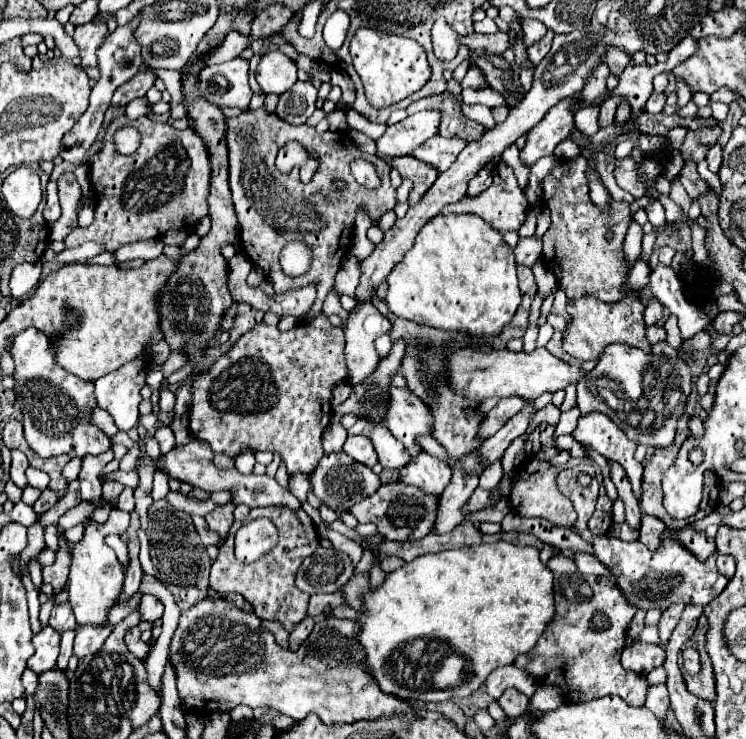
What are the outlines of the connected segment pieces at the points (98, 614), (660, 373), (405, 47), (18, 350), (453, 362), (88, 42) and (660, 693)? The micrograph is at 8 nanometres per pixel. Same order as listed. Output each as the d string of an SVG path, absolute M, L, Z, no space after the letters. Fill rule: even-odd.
M110 511L110 519L104 523L104 525L98 525L98 523L92 523L88 521L86 525L86 533L82 537L80 543L74 545L74 557L72 557L72 567L70 567L70 587L68 587L68 595L70 591L78 593L80 597L78 599L68 599L70 605L72 605L72 611L76 615L76 623L78 625L86 625L86 623L108 623L108 609L118 601L118 595L120 595L120 589L122 589L122 579L124 579L124 567L120 565L116 553L104 543L104 537L108 533L114 533L114 531L126 531L130 525L130 515L124 513L124 511Z
M612 343L606 345L598 365L578 383L578 407L584 415L592 409L608 415L638 445L668 447L690 391L692 375L680 357L662 359L662 355L644 353L626 343Z
M362 27L356 31L356 35L350 41L350 55L374 109L390 107L392 103L398 103L408 95L420 91L432 75L430 65L426 61L426 51L414 39L380 33L374 29Z
M34 327L18 333L12 343L12 359L16 367L14 393L24 415L24 435L28 445L40 457L54 457L62 453L70 457L100 455L112 447L112 439L90 419L96 409L94 385L70 375L56 363L56 353L46 333Z
M544 347L534 349L532 353L524 351L514 353L508 349L480 353L474 349L462 349L450 357L448 369L454 391L468 395L470 399L478 399L480 403L490 397L512 397L512 395L532 401L542 393L556 393L558 389L566 389L566 385L578 383L586 375L580 369L580 365L568 365L566 361L554 357Z
M92 19L86 25L78 25L74 31L74 41L78 45L80 57L82 57L82 65L84 67L96 67L96 51L98 51L98 43L102 43L102 39L108 35L106 23Z
M664 683L660 685L650 685L648 687L648 697L646 697L646 707L658 715L658 719L666 719L668 711L668 689Z

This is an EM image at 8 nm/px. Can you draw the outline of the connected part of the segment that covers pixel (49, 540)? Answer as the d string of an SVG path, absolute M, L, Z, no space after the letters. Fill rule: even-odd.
M50 525L45 528L44 539L46 546L51 548L54 552L57 552L59 549L58 526Z

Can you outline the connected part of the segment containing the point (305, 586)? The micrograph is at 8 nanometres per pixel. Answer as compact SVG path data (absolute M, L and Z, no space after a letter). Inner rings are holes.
M318 547L298 569L296 585L308 595L336 593L354 575L352 559L334 547Z

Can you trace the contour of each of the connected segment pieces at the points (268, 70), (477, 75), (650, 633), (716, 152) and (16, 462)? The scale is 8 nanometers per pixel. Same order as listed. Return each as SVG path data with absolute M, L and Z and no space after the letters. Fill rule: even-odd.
M278 49L268 51L256 67L256 81L264 93L282 95L296 83L296 63Z
M470 65L468 73L466 73L464 79L462 79L462 87L470 87L470 89L486 89L486 87L488 87L488 81L486 81L482 69L476 67L476 65Z
M646 625L636 637L626 636L623 649L634 645L634 643L648 643L648 645L660 645L660 637L658 637L658 627L656 625Z
M716 143L716 145L708 151L706 159L708 159L708 167L710 167L710 171L712 171L712 173L718 173L720 163L722 163L722 147Z
M12 449L10 479L12 479L20 489L24 489L24 487L28 485L28 483L26 483L26 475L24 475L26 467L28 467L28 459L26 459L26 455L24 455L22 451L18 451L18 449Z

